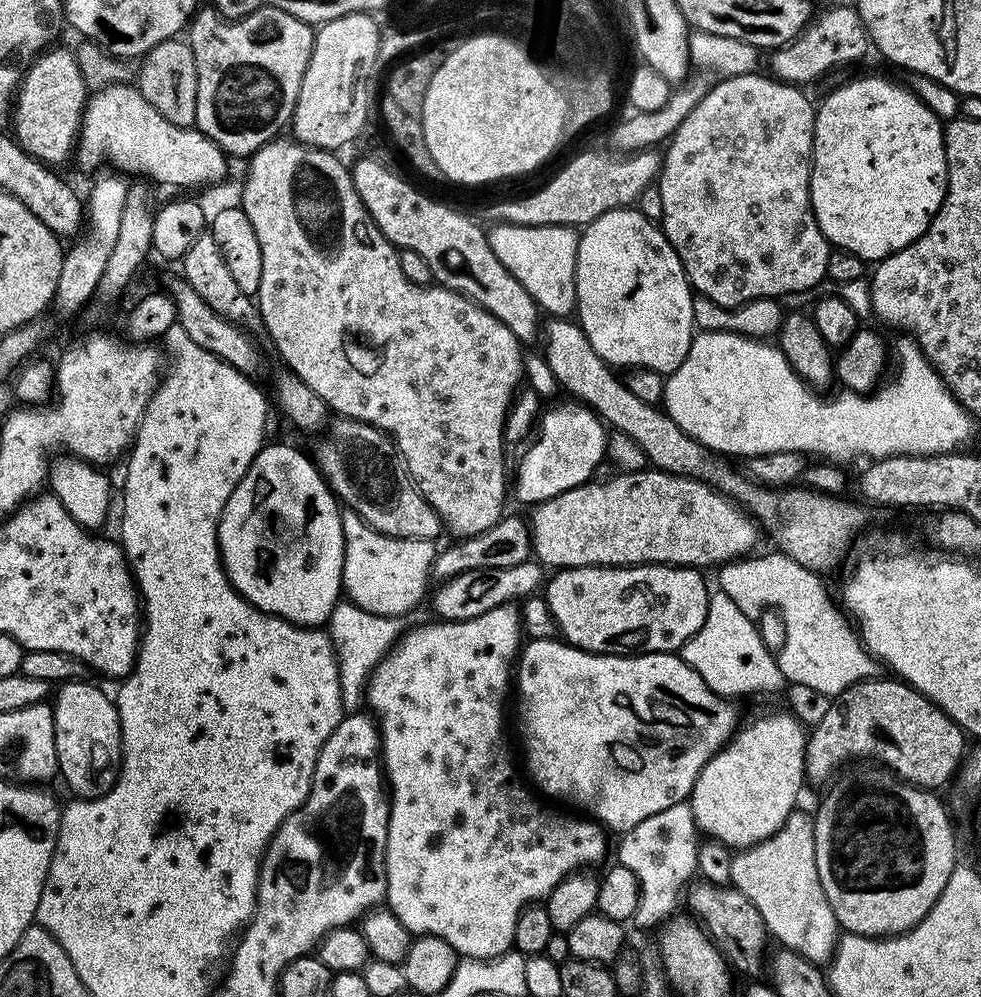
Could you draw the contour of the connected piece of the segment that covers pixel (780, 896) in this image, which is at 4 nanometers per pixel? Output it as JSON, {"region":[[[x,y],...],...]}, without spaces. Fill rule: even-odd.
{"region":[[[793,810],[785,824],[769,840],[737,851],[732,858],[732,883],[762,914],[764,925],[786,948],[793,948],[813,964],[831,961],[838,943],[838,925],[834,910],[818,878],[814,850],[813,817]]]}

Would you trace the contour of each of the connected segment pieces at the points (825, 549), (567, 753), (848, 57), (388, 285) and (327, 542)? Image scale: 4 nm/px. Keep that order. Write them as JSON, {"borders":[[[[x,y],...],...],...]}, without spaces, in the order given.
{"borders":[[[[548,316],[542,324],[543,344],[542,355],[548,359],[550,370],[554,370],[561,389],[565,393],[568,391],[573,401],[592,409],[609,429],[634,438],[634,442],[646,450],[646,458],[653,469],[688,476],[710,485],[723,496],[735,500],[741,508],[748,509],[761,525],[767,526],[771,520],[780,520],[776,524],[775,547],[794,558],[798,566],[806,566],[817,574],[825,574],[838,567],[852,539],[867,526],[869,509],[855,499],[827,496],[803,486],[783,490],[767,488],[765,484],[757,484],[745,476],[737,465],[736,468],[732,465],[735,463],[690,438],[690,434],[682,431],[663,407],[642,402],[642,398],[637,398],[623,379],[616,377],[619,375],[612,365],[599,356],[594,346],[590,346],[579,323],[568,318]]],[[[560,638],[551,640],[528,640],[523,645],[518,657],[518,667],[514,672],[514,692],[520,695],[520,732],[524,735],[524,760],[528,763],[528,772],[532,775],[531,783],[541,793],[553,796],[556,800],[565,800],[568,804],[577,804],[585,808],[591,819],[604,825],[605,829],[625,834],[640,822],[645,822],[667,808],[683,805],[691,797],[692,788],[700,776],[700,771],[736,735],[740,716],[731,699],[714,694],[702,682],[702,678],[678,654],[671,652],[645,652],[643,654],[621,654],[605,656],[598,652],[583,652]]],[[[855,7],[828,8],[819,16],[820,13],[792,41],[771,53],[770,72],[775,79],[783,80],[785,84],[808,86],[811,80],[820,80],[835,68],[858,63],[870,52],[868,31]]],[[[277,138],[269,143],[263,144],[258,151],[252,153],[248,168],[248,181],[244,184],[244,201],[242,207],[246,218],[250,218],[250,226],[254,226],[254,234],[258,234],[258,246],[262,249],[262,282],[258,286],[255,299],[258,301],[260,310],[260,322],[263,331],[268,331],[268,336],[272,339],[272,344],[276,347],[276,352],[282,359],[288,363],[287,371],[291,375],[297,376],[302,382],[306,382],[306,386],[310,386],[310,390],[314,390],[314,394],[318,394],[318,398],[322,398],[322,402],[331,410],[337,417],[346,420],[357,420],[363,424],[374,426],[378,430],[382,430],[391,436],[396,441],[396,449],[400,451],[400,457],[406,462],[406,466],[412,475],[412,481],[418,486],[418,490],[426,498],[428,505],[440,515],[440,521],[444,523],[445,529],[450,533],[453,532],[453,537],[463,538],[466,536],[477,536],[486,530],[490,530],[496,524],[499,524],[502,517],[505,515],[504,509],[504,460],[506,461],[506,453],[504,451],[504,423],[508,417],[508,409],[512,407],[512,401],[517,395],[518,389],[521,387],[524,380],[524,357],[525,349],[522,347],[520,340],[514,334],[510,334],[510,329],[502,322],[498,322],[498,318],[494,318],[494,314],[490,314],[482,306],[478,306],[473,300],[468,297],[458,294],[449,288],[441,288],[439,286],[429,286],[423,288],[414,282],[410,282],[410,278],[406,278],[406,274],[402,274],[402,266],[400,265],[400,253],[395,244],[390,243],[382,234],[382,230],[378,230],[378,226],[368,216],[367,210],[364,209],[362,198],[358,198],[358,190],[354,190],[352,185],[352,173],[349,165],[343,164],[339,160],[337,153],[332,150],[322,148],[311,148],[309,144],[302,144],[295,138]]],[[[265,443],[220,515],[220,558],[239,596],[300,628],[327,625],[342,596],[341,505],[319,468],[288,444]]]]}

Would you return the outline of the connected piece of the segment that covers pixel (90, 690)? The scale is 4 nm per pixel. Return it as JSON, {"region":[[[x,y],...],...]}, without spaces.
{"region":[[[83,679],[61,683],[55,689],[51,706],[59,779],[68,783],[73,797],[93,800],[109,792],[120,776],[122,730],[115,699],[86,683]]]}

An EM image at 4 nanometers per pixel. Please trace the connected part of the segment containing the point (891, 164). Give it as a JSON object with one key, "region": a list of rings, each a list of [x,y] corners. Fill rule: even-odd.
{"region":[[[864,76],[861,80],[852,80],[841,88],[836,88],[824,101],[819,101],[816,109],[816,125],[814,126],[814,146],[812,147],[812,209],[816,215],[818,226],[827,238],[829,245],[837,249],[858,254],[865,262],[879,262],[896,251],[910,246],[923,235],[930,226],[931,220],[938,214],[948,192],[948,167],[946,166],[946,150],[944,149],[944,129],[942,121],[907,86],[899,88],[891,84],[884,76]]]}

